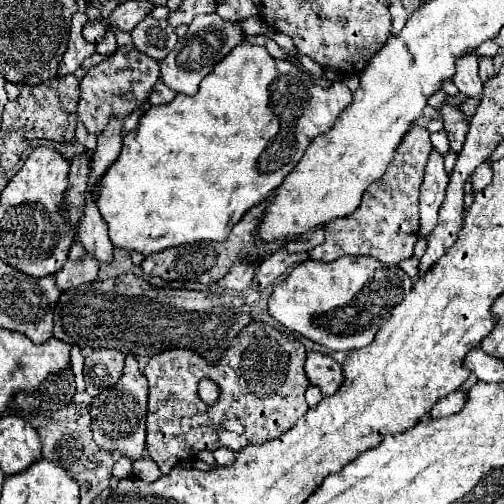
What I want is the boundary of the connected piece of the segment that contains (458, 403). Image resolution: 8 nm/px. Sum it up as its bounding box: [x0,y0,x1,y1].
[430,391,464,417]

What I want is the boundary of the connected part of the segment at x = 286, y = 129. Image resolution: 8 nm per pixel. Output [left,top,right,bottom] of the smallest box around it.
[94,43,354,255]

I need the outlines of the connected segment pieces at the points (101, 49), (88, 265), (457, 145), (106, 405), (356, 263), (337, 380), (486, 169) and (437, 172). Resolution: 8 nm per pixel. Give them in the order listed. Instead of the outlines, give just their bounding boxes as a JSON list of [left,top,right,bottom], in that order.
[[96,31,116,55],[54,241,98,291],[440,95,468,153],[92,355,148,461],[268,257,412,351],[306,351,342,395],[470,159,492,191],[420,149,448,237]]

